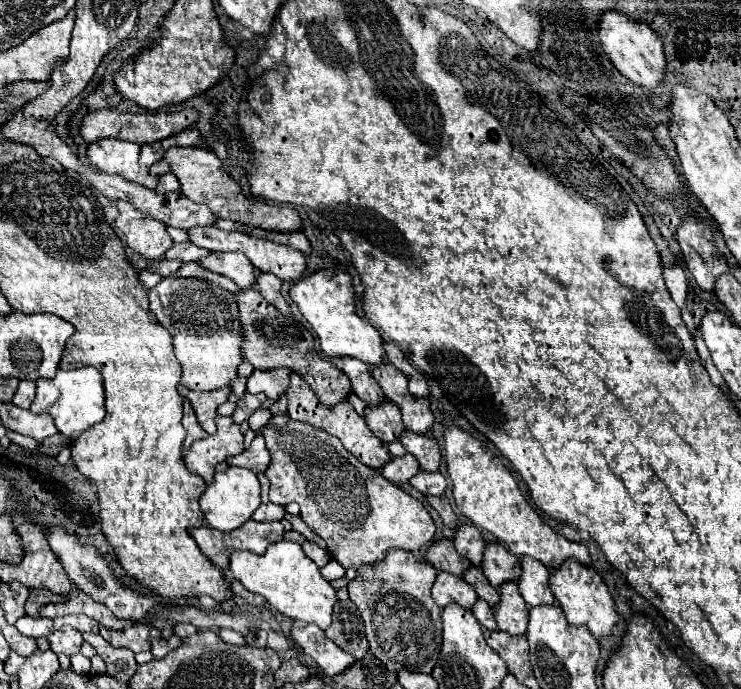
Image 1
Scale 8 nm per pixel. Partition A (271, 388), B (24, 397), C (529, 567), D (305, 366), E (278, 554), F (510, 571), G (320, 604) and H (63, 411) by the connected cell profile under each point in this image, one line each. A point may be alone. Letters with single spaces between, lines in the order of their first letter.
A
B
C
D
E G
F
H

